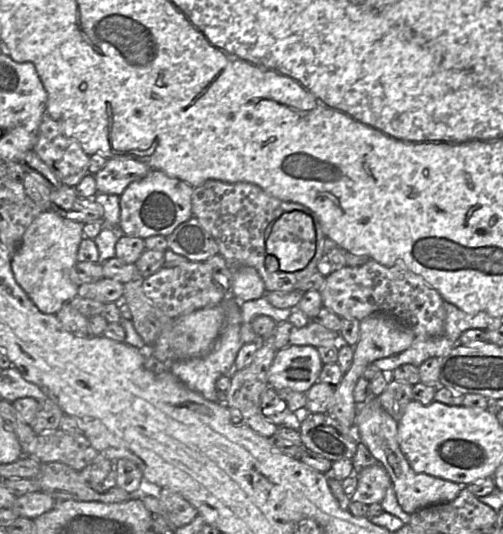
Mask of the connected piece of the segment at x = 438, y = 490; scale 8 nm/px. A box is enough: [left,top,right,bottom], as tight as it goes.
[355,398,463,514]

